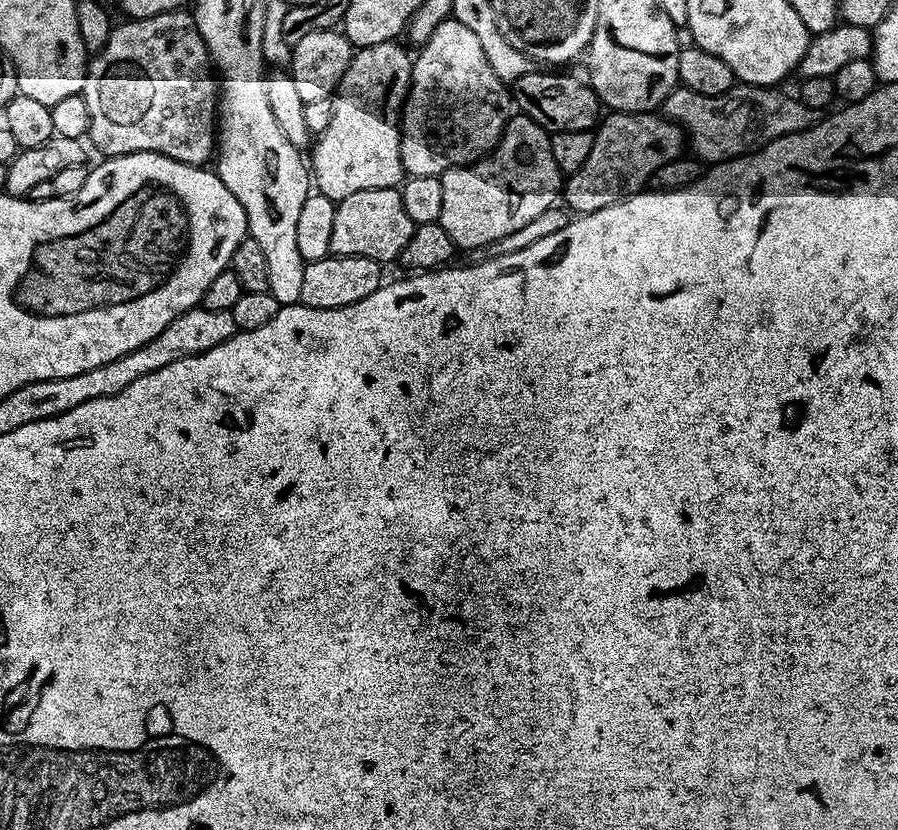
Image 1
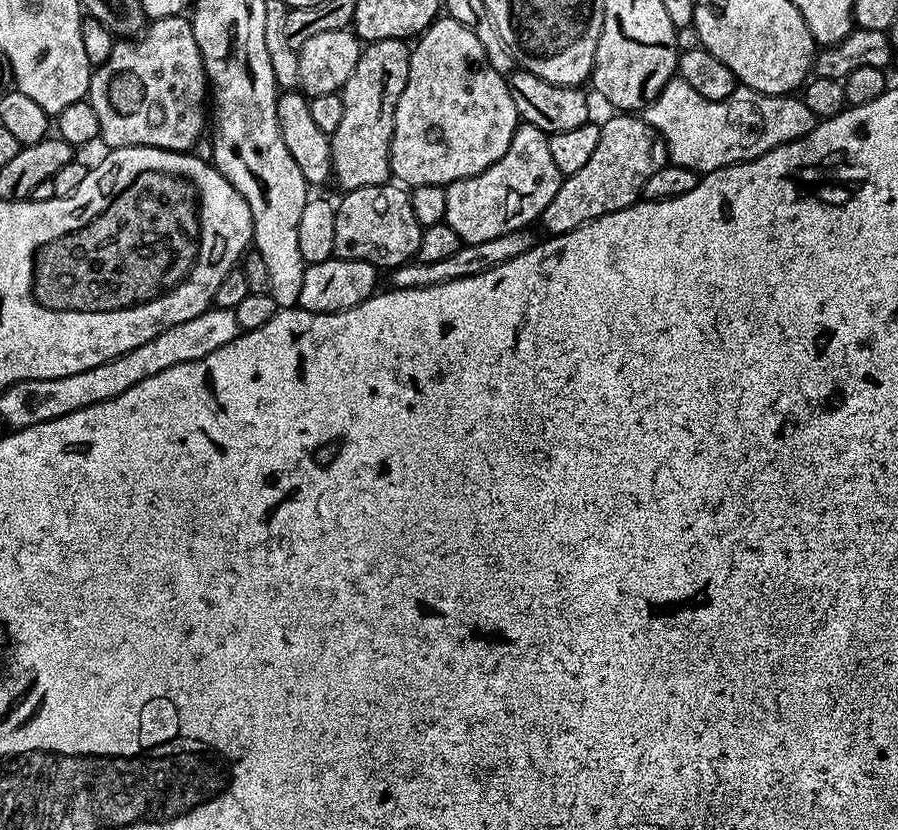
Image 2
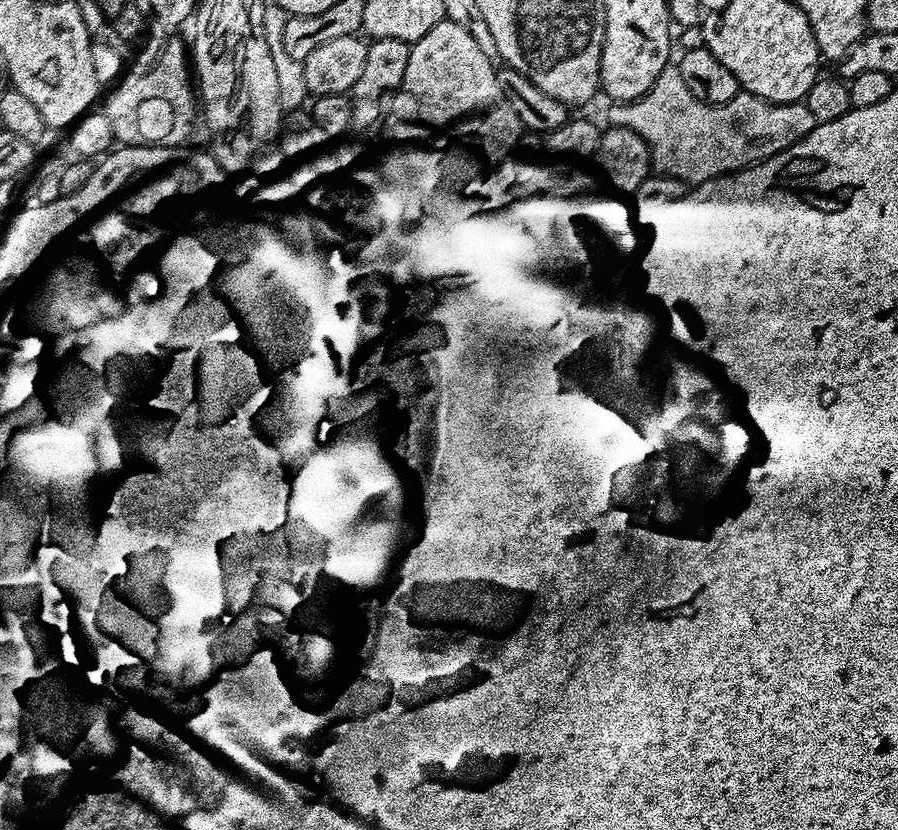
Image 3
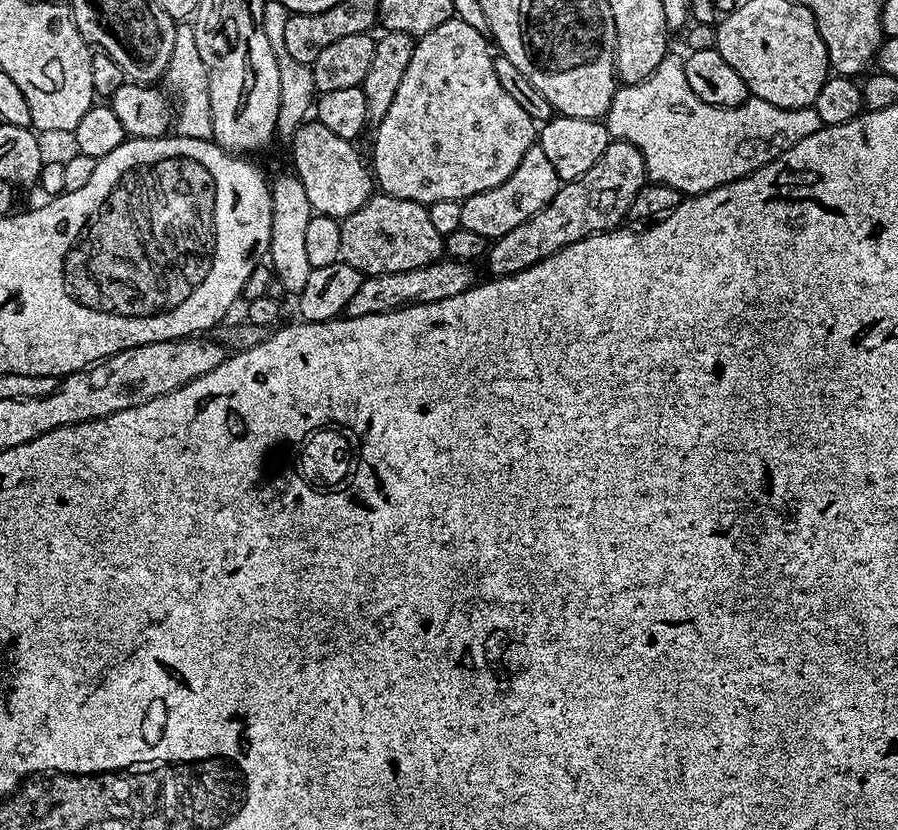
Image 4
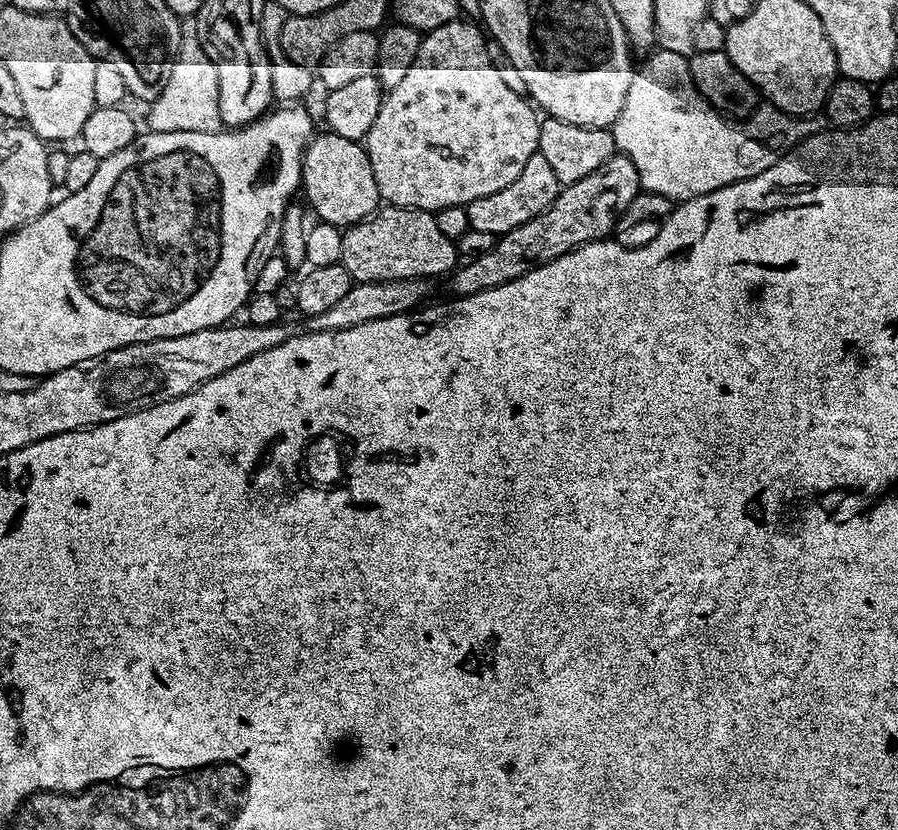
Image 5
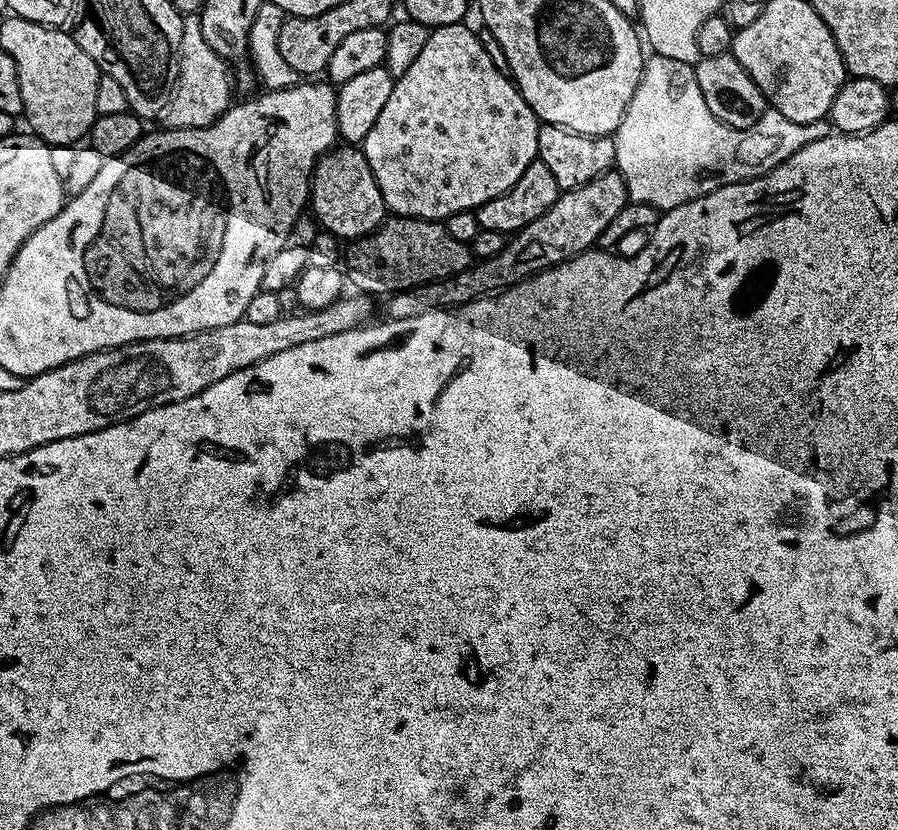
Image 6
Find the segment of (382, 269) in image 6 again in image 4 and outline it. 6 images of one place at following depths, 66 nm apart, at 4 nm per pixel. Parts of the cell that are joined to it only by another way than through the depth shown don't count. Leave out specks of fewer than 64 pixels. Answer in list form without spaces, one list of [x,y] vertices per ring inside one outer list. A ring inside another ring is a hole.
[[[383,194],[373,196],[354,214],[340,221],[342,250],[340,260],[354,266],[365,276],[398,274],[398,270],[418,270],[418,266],[433,264],[445,255],[444,237],[434,230],[425,205],[406,198]]]

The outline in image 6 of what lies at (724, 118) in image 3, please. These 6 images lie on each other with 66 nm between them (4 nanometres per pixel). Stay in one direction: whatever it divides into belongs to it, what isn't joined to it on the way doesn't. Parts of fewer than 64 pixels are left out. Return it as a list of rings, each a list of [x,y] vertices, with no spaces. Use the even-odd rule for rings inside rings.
[[[655,54],[649,55],[644,61],[642,78],[638,82],[628,111],[628,115],[622,118],[619,131],[628,132],[632,140],[641,136],[640,148],[636,144],[617,143],[615,167],[624,175],[629,201],[633,204],[652,204],[658,210],[677,208],[718,190],[724,184],[741,184],[743,180],[764,176],[782,162],[786,162],[790,154],[802,150],[802,146],[810,146],[810,142],[818,142],[818,138],[826,138],[834,132],[827,119],[799,124],[790,122],[790,118],[775,110],[765,110],[762,118],[754,122],[754,126],[735,128],[724,124],[714,118],[714,114],[710,114],[710,106],[706,106],[706,98],[702,98],[702,90],[698,90],[695,67]]]

